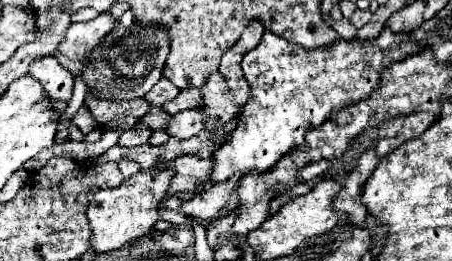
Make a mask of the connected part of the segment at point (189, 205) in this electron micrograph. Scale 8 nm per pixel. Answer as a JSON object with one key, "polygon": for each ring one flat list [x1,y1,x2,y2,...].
{"polygon":[[227,182,195,194,195,198,181,204,181,212,191,220,213,220,225,206,227,206]]}

